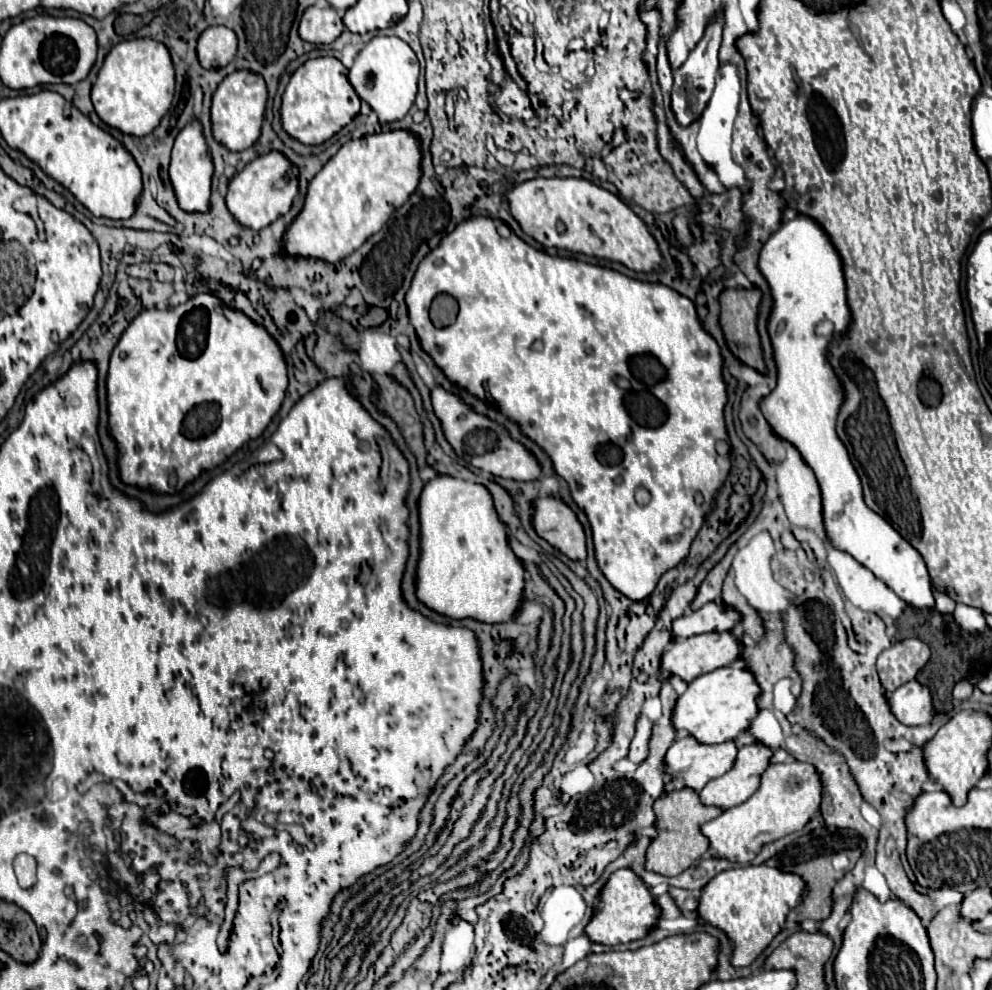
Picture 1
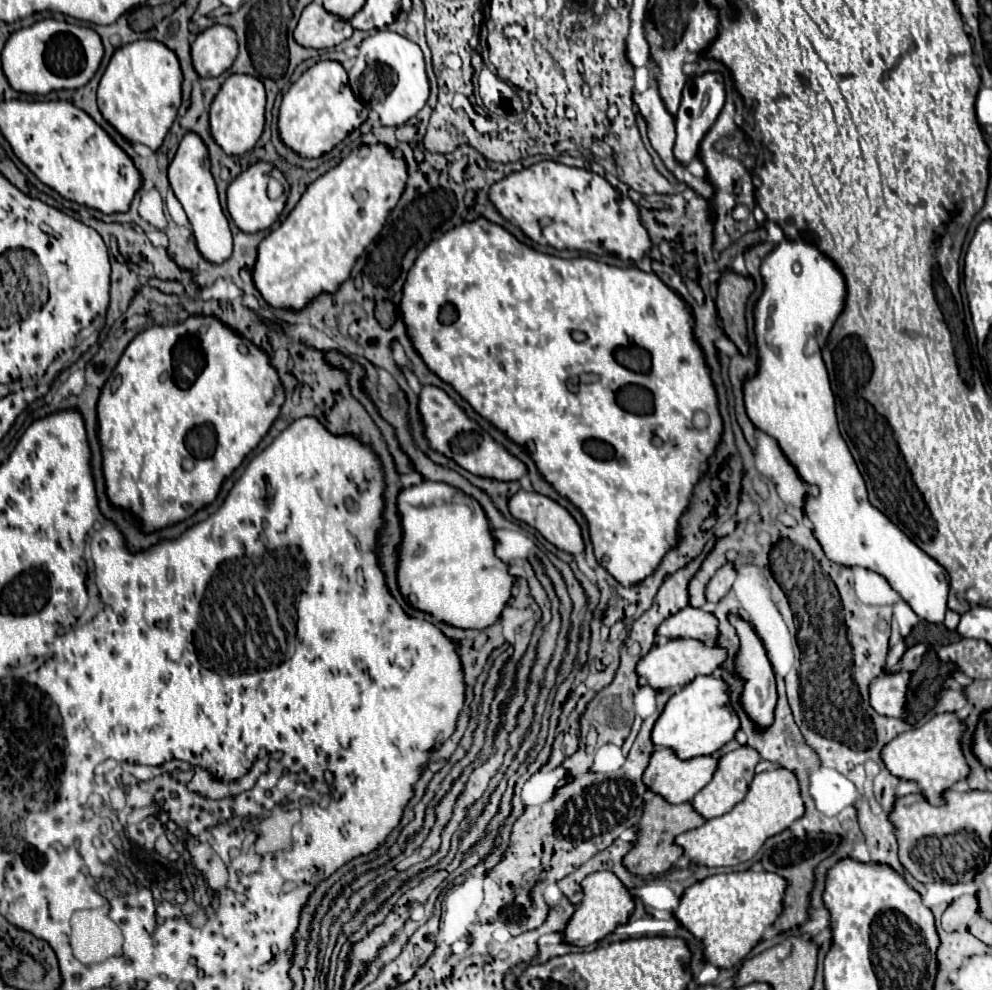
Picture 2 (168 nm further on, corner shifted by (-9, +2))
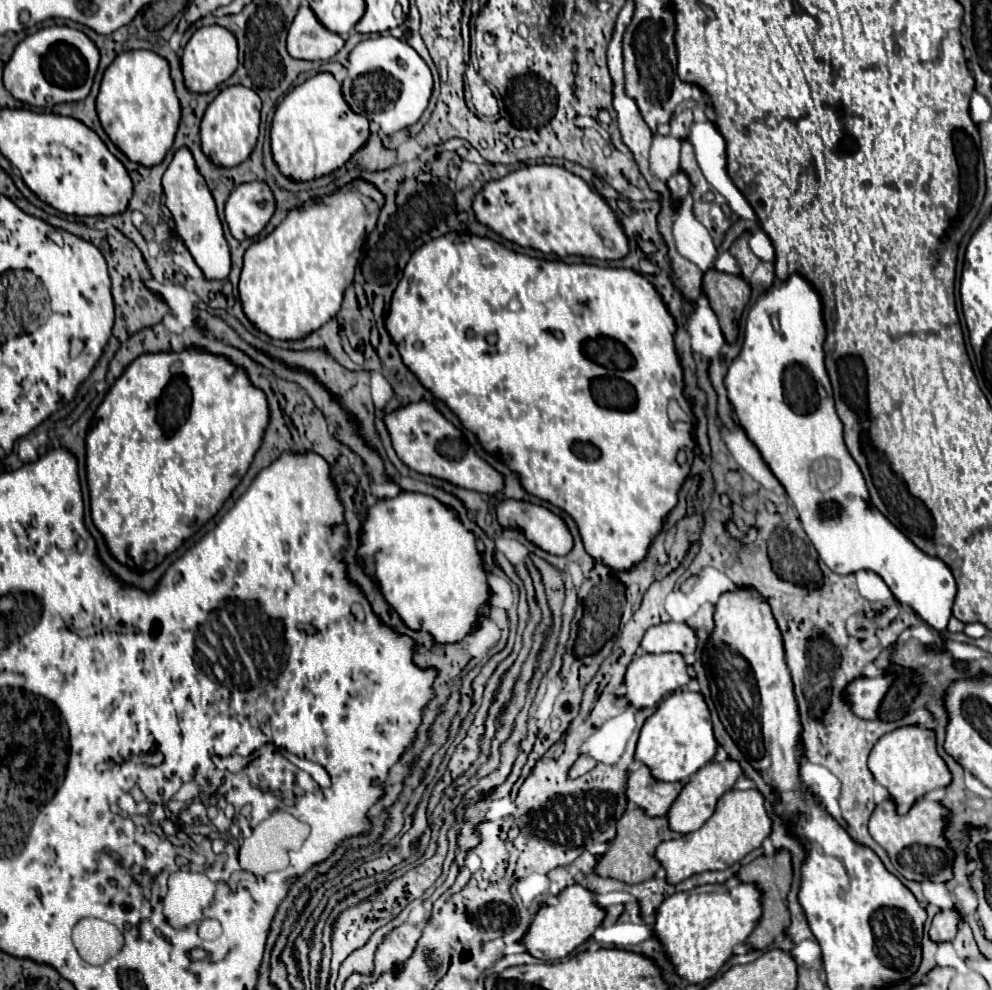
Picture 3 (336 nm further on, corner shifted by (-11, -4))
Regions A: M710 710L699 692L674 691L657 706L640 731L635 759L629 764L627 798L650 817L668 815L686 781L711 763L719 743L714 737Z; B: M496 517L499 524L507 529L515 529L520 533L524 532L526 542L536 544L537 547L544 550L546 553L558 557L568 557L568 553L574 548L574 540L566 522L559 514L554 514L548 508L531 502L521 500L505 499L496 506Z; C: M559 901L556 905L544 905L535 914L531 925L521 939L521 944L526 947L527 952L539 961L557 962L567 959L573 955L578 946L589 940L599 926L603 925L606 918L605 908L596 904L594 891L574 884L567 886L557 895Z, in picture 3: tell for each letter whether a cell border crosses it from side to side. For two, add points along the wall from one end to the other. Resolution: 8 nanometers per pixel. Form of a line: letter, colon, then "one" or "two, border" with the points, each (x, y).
A: two, border (634, 760), (641, 761), (658, 779), (663, 781), (683, 780), (685, 782)
B: one
C: one

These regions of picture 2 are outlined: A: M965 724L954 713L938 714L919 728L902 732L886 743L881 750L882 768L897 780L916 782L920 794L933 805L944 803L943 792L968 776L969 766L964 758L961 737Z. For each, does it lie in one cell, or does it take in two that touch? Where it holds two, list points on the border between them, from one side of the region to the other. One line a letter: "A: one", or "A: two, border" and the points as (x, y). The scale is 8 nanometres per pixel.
A: one

